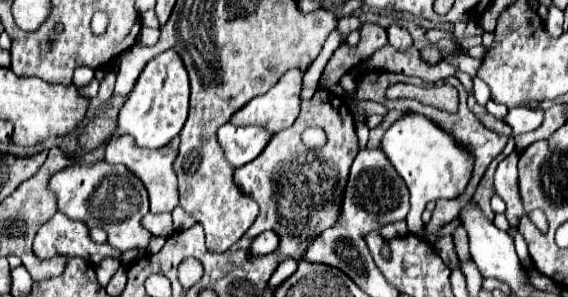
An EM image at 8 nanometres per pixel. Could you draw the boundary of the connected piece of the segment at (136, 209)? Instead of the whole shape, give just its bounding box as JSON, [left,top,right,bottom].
[48,161,152,253]

